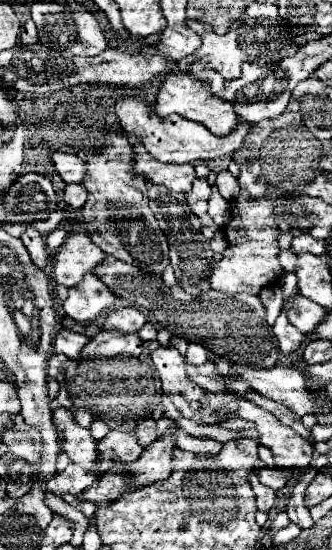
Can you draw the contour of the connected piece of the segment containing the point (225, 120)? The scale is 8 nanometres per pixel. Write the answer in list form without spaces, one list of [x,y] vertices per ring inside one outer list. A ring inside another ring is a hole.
[[[171,73],[167,75],[167,81],[163,83],[159,95],[157,95],[157,103],[155,103],[155,113],[161,115],[161,117],[167,117],[171,113],[177,113],[181,115],[183,119],[189,119],[189,121],[197,121],[201,125],[205,125],[213,135],[217,137],[223,137],[227,133],[231,133],[237,123],[239,123],[239,117],[237,113],[233,111],[231,103],[215,97],[211,91],[211,87],[203,81],[199,81],[197,77],[193,75],[185,75],[185,73]]]

